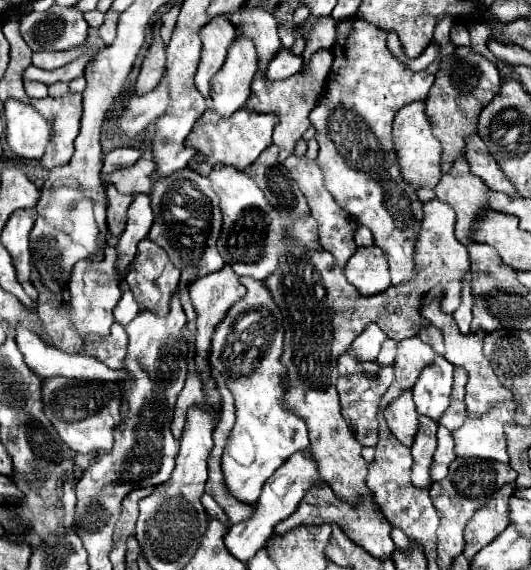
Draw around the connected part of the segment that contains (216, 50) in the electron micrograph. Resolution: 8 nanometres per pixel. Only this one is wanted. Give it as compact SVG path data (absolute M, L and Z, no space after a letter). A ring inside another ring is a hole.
M227 17L211 19L199 33L203 41L203 51L199 69L195 73L195 87L205 99L209 99L209 81L223 67L227 47L235 41L237 33Z

